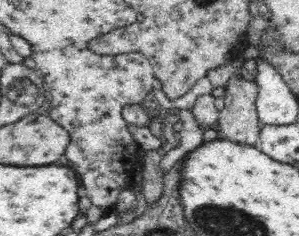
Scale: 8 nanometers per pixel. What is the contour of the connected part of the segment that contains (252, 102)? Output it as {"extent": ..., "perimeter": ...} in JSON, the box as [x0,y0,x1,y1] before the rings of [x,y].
{"extent":[217,75,261,146],"perimeter":[[[232,75],[226,84],[223,109],[219,111],[217,138],[254,146],[261,125],[256,109],[258,94],[256,81]]]}

